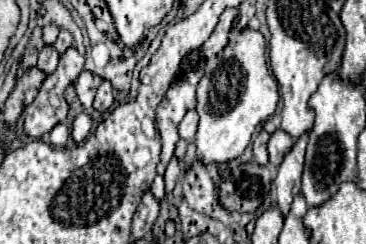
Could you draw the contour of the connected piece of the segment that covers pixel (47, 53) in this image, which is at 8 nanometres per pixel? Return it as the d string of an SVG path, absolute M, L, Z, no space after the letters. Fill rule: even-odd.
M44 46L44 50L38 56L38 70L50 76L52 72L56 72L56 66L58 66L58 52L54 50L54 46Z

